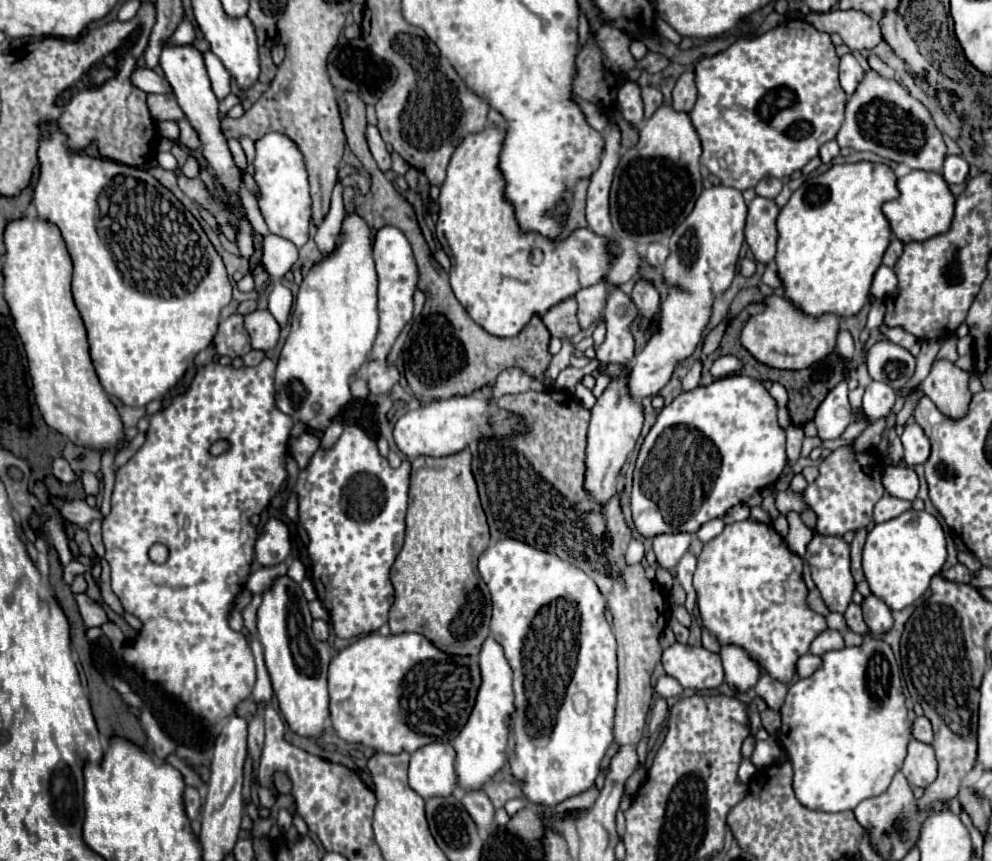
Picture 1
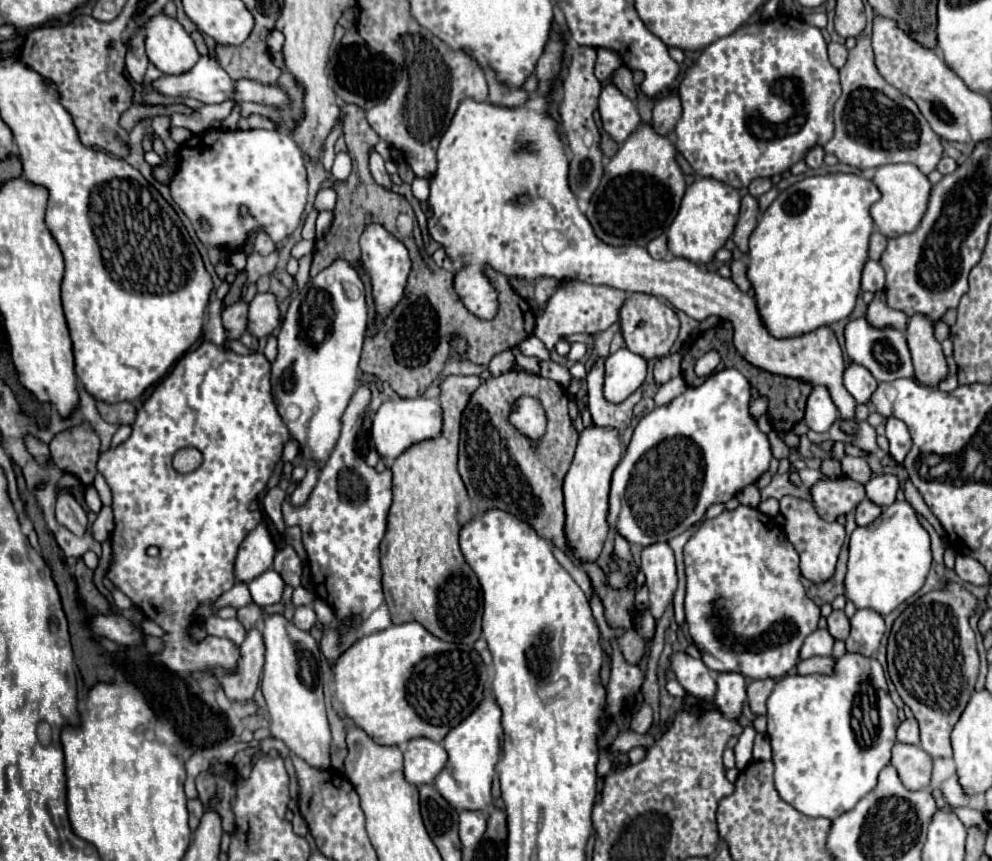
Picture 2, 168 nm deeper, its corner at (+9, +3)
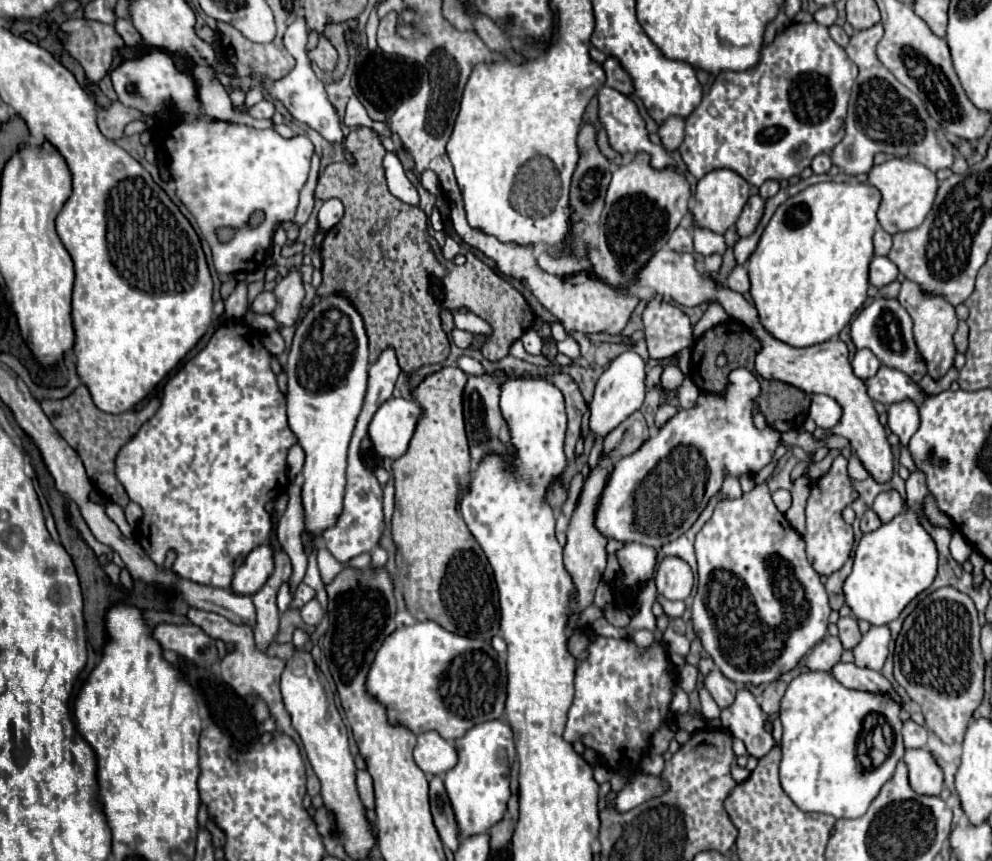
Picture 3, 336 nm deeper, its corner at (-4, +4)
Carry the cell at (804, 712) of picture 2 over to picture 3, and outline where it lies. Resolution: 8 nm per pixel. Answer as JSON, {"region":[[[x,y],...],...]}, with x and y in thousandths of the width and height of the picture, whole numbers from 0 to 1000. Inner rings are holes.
{"region":[[[810,780],[804,787],[800,787],[786,815],[786,836],[790,843],[788,852],[788,883],[786,883],[786,911],[790,920],[796,925],[796,929],[810,943],[831,943],[839,945],[843,950],[867,950],[873,945],[879,929],[885,925],[887,915],[899,904],[901,892],[905,883],[911,878],[911,864],[909,864],[909,836],[905,834],[907,820],[899,815],[895,806],[879,806],[879,804],[867,804],[857,801],[849,797],[839,783],[835,780]],[[883,827],[889,829],[901,850],[901,866],[895,880],[889,885],[889,890],[881,894],[869,894],[865,880],[863,880],[863,859],[869,846],[869,836],[873,829]]]}

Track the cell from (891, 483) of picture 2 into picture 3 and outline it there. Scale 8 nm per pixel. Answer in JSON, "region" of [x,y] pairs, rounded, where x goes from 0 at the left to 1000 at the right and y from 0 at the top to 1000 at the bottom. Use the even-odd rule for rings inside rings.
{"region":[[[903,569],[889,571],[881,581],[879,592],[885,597],[889,609],[893,609],[893,606],[897,606],[901,599],[905,599],[909,595],[909,578],[907,578],[907,574]]]}

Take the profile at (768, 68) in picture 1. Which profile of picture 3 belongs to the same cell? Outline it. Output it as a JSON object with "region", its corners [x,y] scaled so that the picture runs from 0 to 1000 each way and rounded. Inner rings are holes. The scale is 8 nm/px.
{"region":[[[825,26],[796,28],[776,53],[768,56],[764,77],[752,84],[724,86],[706,123],[692,137],[692,158],[685,170],[685,181],[694,200],[708,207],[716,197],[736,195],[760,216],[768,216],[772,209],[786,211],[804,204],[817,193],[823,179],[837,177],[851,160],[853,125],[863,88],[865,77],[861,77],[851,56],[837,44],[833,30]]]}

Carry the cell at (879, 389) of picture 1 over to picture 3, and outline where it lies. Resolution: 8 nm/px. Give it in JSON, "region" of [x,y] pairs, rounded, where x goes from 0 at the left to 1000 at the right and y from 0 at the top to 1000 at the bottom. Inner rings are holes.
{"region":[[[863,407],[861,416],[859,416],[859,430],[865,439],[873,441],[873,439],[881,437],[885,432],[885,427],[887,427],[887,420],[877,407]]]}

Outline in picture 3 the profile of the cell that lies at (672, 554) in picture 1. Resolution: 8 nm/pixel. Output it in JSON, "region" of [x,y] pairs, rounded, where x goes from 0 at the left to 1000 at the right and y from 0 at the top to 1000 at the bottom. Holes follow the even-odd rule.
{"region":[[[669,648],[661,660],[663,688],[673,697],[692,697],[700,681],[700,667],[685,648]]]}

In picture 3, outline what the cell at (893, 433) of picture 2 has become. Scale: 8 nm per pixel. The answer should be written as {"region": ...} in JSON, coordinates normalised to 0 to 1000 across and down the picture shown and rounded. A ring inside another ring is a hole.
{"region":[[[917,465],[901,467],[895,472],[895,483],[897,483],[897,499],[907,509],[907,516],[913,518],[927,495],[925,474]]]}

